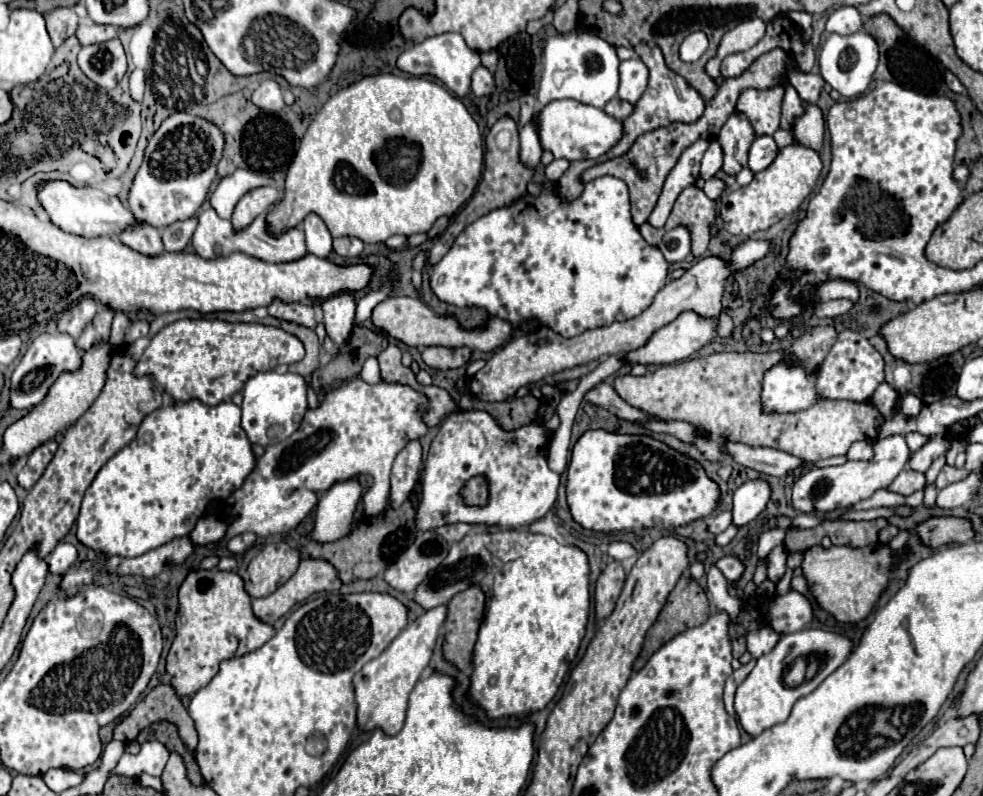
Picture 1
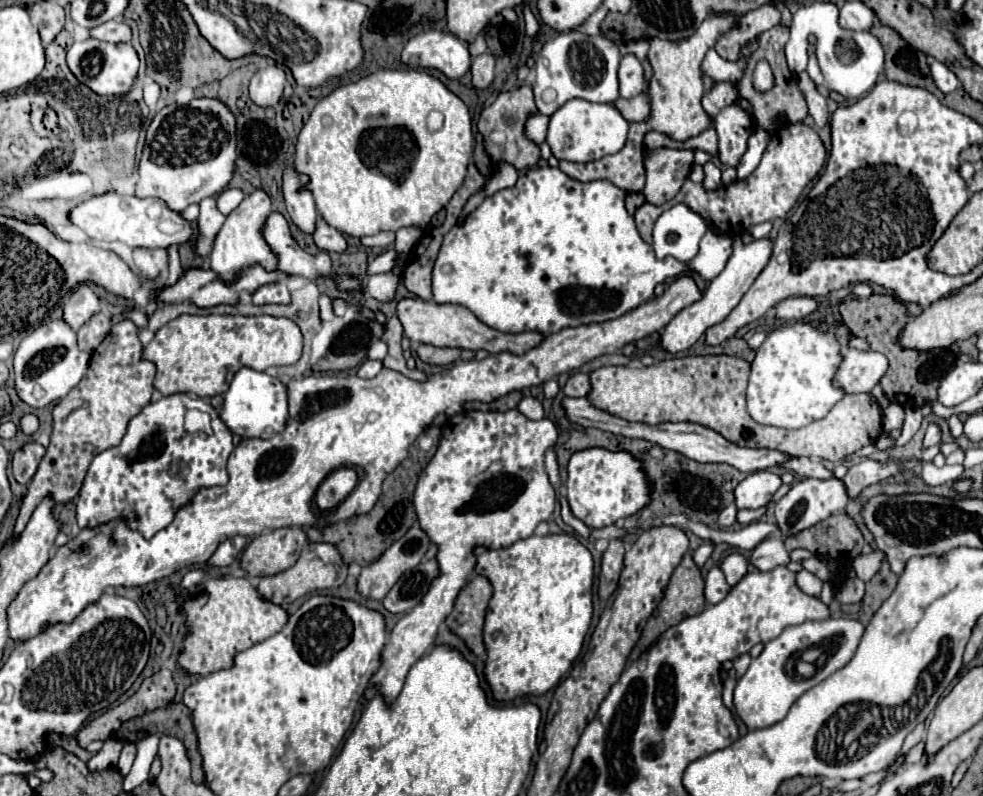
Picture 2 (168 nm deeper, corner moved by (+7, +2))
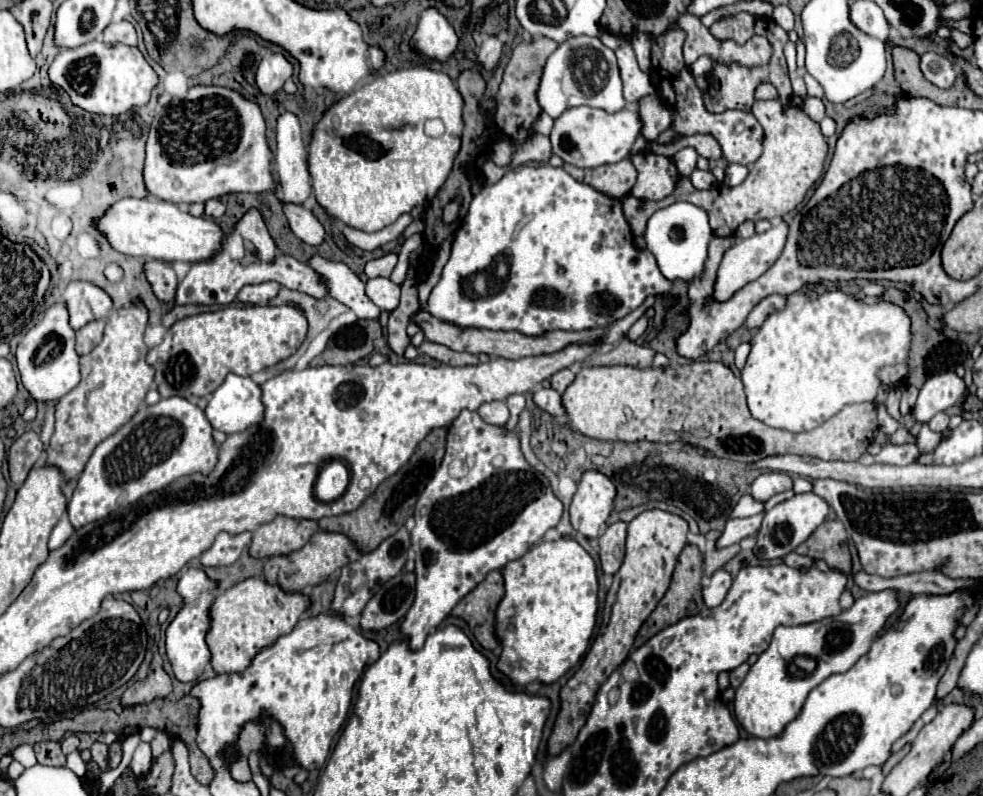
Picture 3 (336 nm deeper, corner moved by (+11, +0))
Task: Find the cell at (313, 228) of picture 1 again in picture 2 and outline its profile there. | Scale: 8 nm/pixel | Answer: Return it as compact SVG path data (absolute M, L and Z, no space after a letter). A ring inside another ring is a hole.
M287 167L283 177L283 193L291 221L307 235L313 235L317 227L317 211L309 191L301 191L301 185L307 183L305 175L299 175L293 167Z

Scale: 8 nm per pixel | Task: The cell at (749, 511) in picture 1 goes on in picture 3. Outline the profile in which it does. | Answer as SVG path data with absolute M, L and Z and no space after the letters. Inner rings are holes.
M771 471L771 473L759 475L759 477L753 481L753 485L751 485L751 495L753 495L757 501L767 501L767 499L771 499L773 495L783 493L783 491L789 491L789 489L793 489L793 479L791 479L791 475Z

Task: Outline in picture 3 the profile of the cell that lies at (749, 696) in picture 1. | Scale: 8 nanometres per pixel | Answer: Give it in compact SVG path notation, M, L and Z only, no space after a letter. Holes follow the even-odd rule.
M883 589L883 591L867 593L859 599L855 599L855 603L837 617L823 619L823 621L809 623L809 625L777 627L775 633L773 633L769 649L759 655L757 663L751 665L747 677L743 679L739 689L735 691L733 705L735 705L735 717L737 717L739 725L753 737L761 737L761 739L779 737L785 731L785 727L799 715L809 691L813 687L817 687L821 681L825 681L829 675L845 673L847 669L851 669L857 663L857 659L863 657L869 651L871 643L879 637L879 633L887 625L889 617L897 609L899 609L897 591L895 589Z

